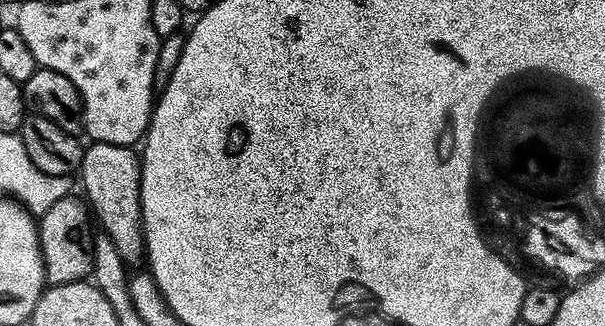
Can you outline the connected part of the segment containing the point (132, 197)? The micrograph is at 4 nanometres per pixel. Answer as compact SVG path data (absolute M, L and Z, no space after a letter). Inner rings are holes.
M93 141L85 148L78 170L78 181L80 177L84 184L83 196L90 206L91 216L98 225L100 220L99 228L112 240L114 247L118 247L118 255L122 255L125 263L143 262L146 257L140 202L140 162L135 148Z

